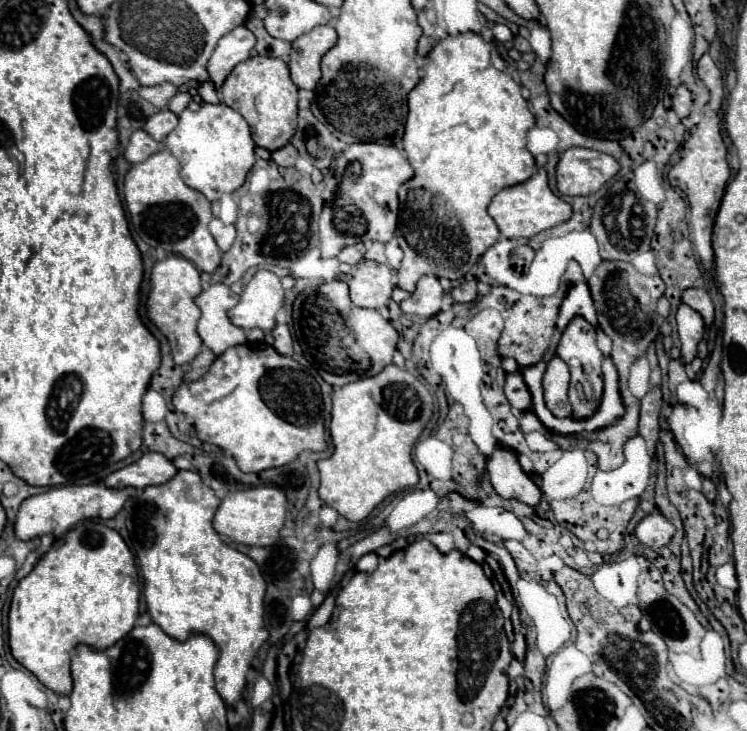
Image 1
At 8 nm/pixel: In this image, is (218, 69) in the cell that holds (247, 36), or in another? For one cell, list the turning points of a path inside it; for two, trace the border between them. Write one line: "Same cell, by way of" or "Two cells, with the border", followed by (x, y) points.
Same cell, by way of (246, 43), (218, 58)

